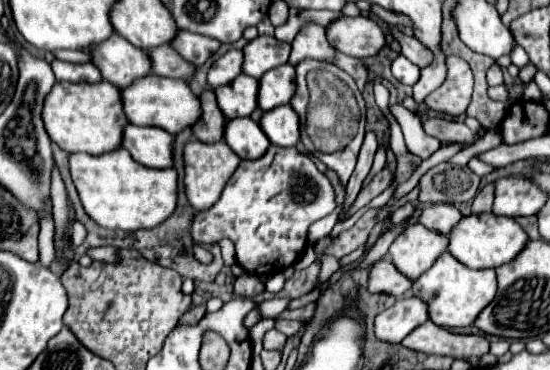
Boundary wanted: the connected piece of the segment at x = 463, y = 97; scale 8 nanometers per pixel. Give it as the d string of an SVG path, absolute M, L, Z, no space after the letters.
M447 57L447 79L425 99L425 105L441 113L461 115L471 101L471 93L473 73L469 65L459 57Z

